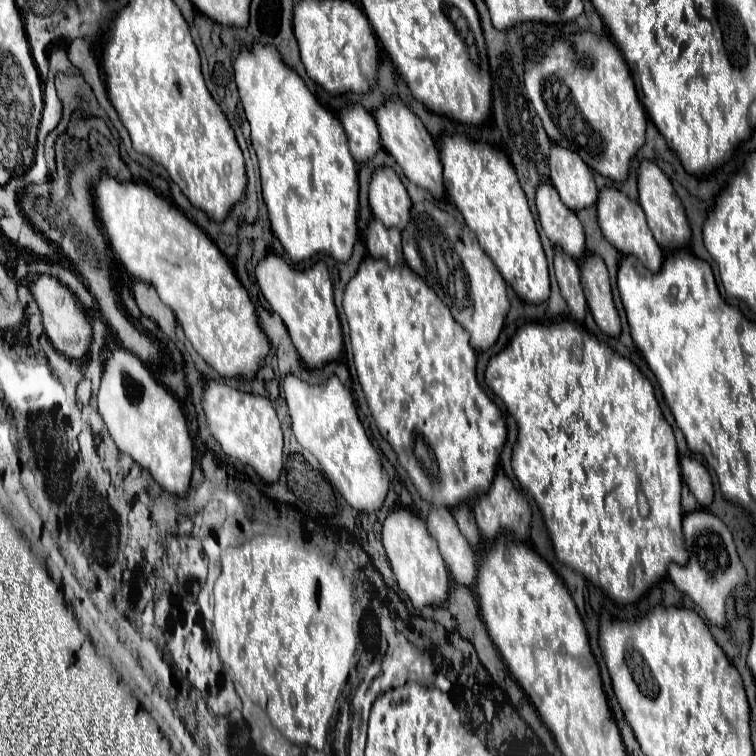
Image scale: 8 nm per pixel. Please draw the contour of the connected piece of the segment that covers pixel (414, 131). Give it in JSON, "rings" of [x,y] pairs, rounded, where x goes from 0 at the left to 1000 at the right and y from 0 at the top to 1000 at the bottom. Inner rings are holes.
{"rings":[[[525,127],[512,132],[509,140],[496,148],[496,159],[501,167],[507,196],[522,209],[522,214],[530,220],[533,230],[546,243],[565,251],[573,262],[586,262],[589,246],[586,246],[586,235],[583,235],[586,225],[583,225],[583,212],[581,212],[581,196],[578,196],[575,185],[570,183],[570,177],[565,175],[565,169],[560,167],[560,161]]]}

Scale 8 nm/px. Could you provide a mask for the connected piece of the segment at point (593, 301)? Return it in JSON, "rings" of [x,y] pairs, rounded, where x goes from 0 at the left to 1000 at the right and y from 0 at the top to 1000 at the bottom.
{"rings":[[[774,339],[769,347],[769,373],[774,384],[774,394],[779,410],[803,444],[819,447],[821,442],[821,423],[811,399],[808,373],[803,362],[803,352],[792,339]]]}

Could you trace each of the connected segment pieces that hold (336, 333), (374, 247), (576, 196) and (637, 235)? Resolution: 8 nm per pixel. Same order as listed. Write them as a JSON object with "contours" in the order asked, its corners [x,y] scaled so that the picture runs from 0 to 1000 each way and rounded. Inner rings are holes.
{"contours":[[[[356,336],[340,352],[340,373],[351,397],[380,431],[396,474],[406,487],[419,489],[448,471],[454,460],[451,429],[443,410],[438,366],[429,347],[422,345],[413,353],[398,357],[382,352],[369,339]]],[[[493,288],[483,302],[483,323],[485,323],[485,333],[493,341],[507,341],[515,349],[533,347],[528,307],[512,304],[499,288]]],[[[731,193],[726,220],[729,220],[729,243],[737,249],[742,265],[750,275],[763,280],[763,278],[784,272],[790,267],[790,246],[784,238],[784,228],[779,225],[779,220],[774,220],[774,214],[769,214],[769,209],[763,204],[758,204],[758,198],[747,198],[745,193]]],[[[798,249],[792,257],[790,280],[792,280],[792,302],[806,323],[811,323],[821,336],[835,336],[835,339],[845,341],[864,360],[869,360],[874,354],[877,331],[869,325],[869,320],[853,294],[853,283],[843,267],[832,265],[816,249]]]]}

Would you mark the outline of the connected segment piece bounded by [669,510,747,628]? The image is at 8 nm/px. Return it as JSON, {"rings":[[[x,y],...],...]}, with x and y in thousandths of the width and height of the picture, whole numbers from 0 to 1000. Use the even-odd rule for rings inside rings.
{"rings":[[[919,675],[906,680],[903,704],[911,730],[911,743],[906,749],[885,746],[885,765],[890,772],[909,786],[935,815],[935,820],[951,831],[962,828],[959,817],[959,796],[972,775],[988,770],[988,757],[975,735],[972,717],[967,712],[964,698],[938,675]]]}

